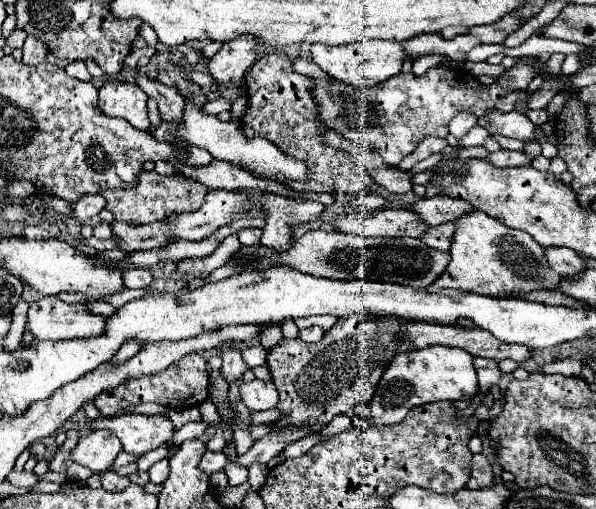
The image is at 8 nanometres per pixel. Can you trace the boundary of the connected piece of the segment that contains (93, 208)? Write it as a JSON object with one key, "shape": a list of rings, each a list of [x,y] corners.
{"shape":[[[88,194],[88,196],[80,196],[76,202],[70,204],[70,214],[74,220],[86,222],[94,216],[98,216],[98,212],[104,208],[104,200],[100,194]]]}

